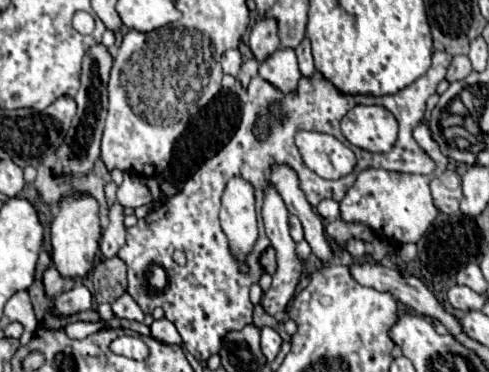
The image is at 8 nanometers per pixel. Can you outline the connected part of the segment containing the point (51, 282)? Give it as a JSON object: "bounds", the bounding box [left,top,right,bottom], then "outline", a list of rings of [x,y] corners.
{"bounds":[43,266,75,298],"outline":[[[53,266],[47,268],[45,274],[43,274],[43,286],[45,286],[45,294],[47,294],[49,298],[55,298],[55,296],[71,290],[73,284],[75,284],[75,280],[59,276],[59,272],[57,272]]]}

